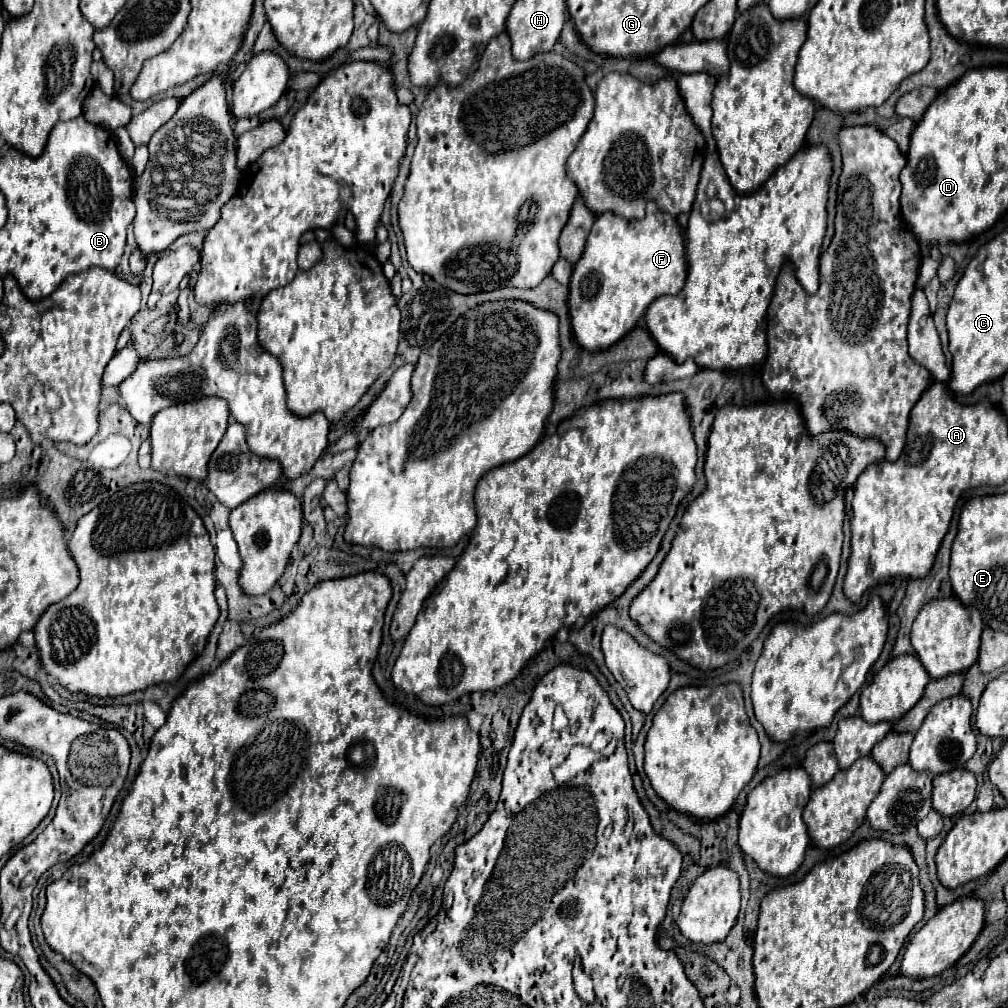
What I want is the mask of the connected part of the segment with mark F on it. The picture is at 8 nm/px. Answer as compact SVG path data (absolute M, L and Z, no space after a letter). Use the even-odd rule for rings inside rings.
M648 210L642 220L628 222L616 214L596 218L582 258L570 276L570 326L574 340L590 352L606 350L624 338L644 310L664 294L678 294L686 278L684 240L674 216Z

